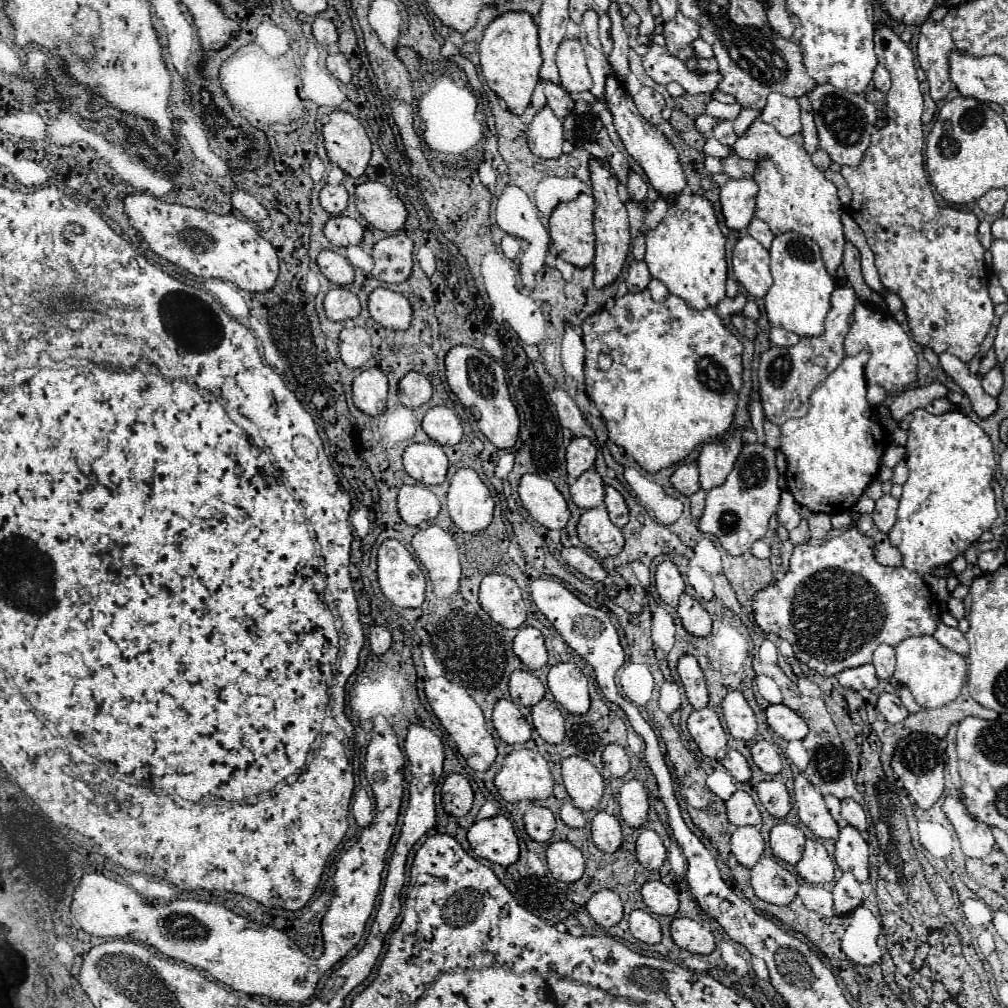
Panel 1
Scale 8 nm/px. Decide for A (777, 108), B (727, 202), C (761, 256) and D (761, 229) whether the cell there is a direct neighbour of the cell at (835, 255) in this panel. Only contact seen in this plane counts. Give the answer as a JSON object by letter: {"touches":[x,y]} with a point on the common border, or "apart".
{"A":{"touches":[777,130]},"B":{"touches":[756,195]},"C":"apart","D":{"touches":[766,224]}}

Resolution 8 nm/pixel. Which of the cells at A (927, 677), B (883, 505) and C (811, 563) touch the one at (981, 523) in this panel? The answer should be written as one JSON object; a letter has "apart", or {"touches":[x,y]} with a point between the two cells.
{"A":"apart","B":{"touches":[896,517]},"C":{"touches":[914,571]}}

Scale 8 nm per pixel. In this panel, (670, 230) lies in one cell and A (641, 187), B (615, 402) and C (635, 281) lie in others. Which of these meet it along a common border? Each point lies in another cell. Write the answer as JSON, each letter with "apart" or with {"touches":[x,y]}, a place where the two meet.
{"A":"apart","B":{"touches":[688,305]},"C":{"touches":[648,268]}}

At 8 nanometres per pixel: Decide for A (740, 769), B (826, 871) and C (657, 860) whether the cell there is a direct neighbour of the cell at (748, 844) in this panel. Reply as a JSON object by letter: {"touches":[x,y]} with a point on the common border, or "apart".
{"A":"apart","B":"apart","C":"apart"}

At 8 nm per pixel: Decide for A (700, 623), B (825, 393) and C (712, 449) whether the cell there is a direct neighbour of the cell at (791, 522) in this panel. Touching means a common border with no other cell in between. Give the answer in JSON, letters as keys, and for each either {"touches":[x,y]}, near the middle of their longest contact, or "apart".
{"A":"apart","B":{"touches":[793,497]},"C":"apart"}

